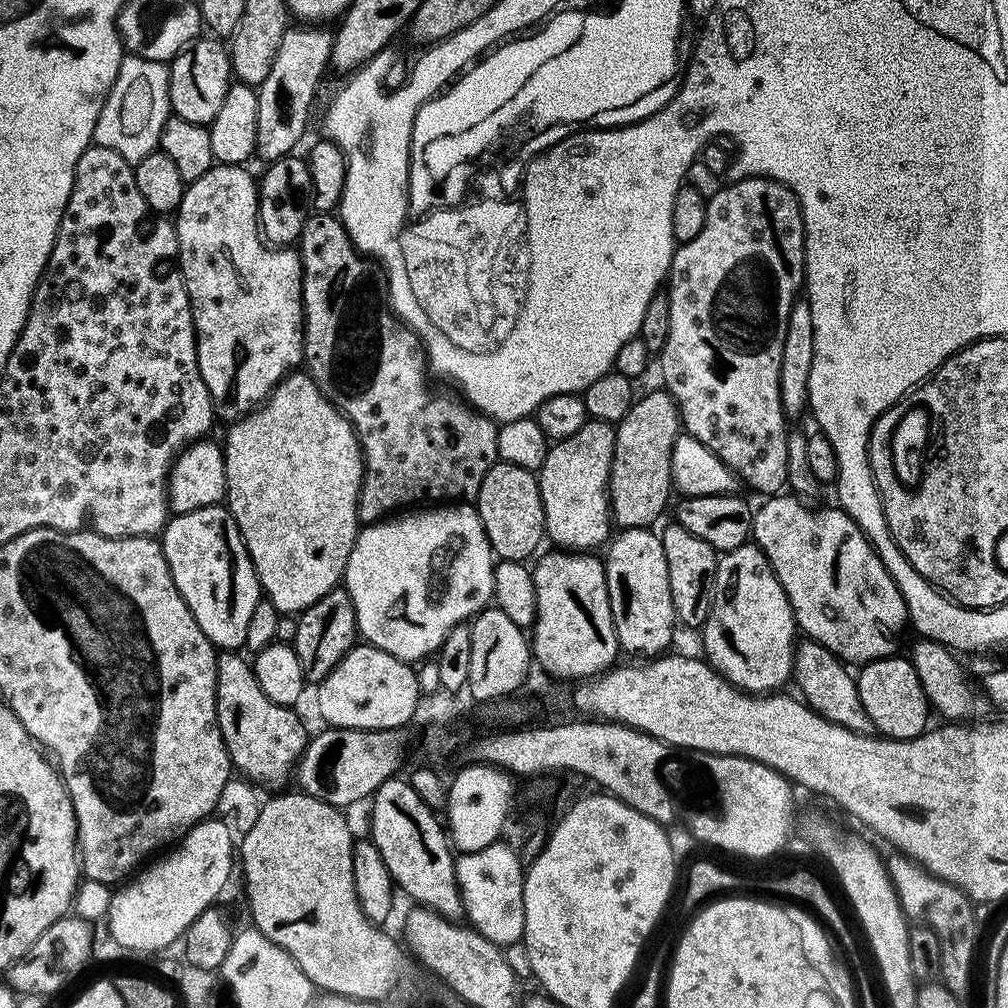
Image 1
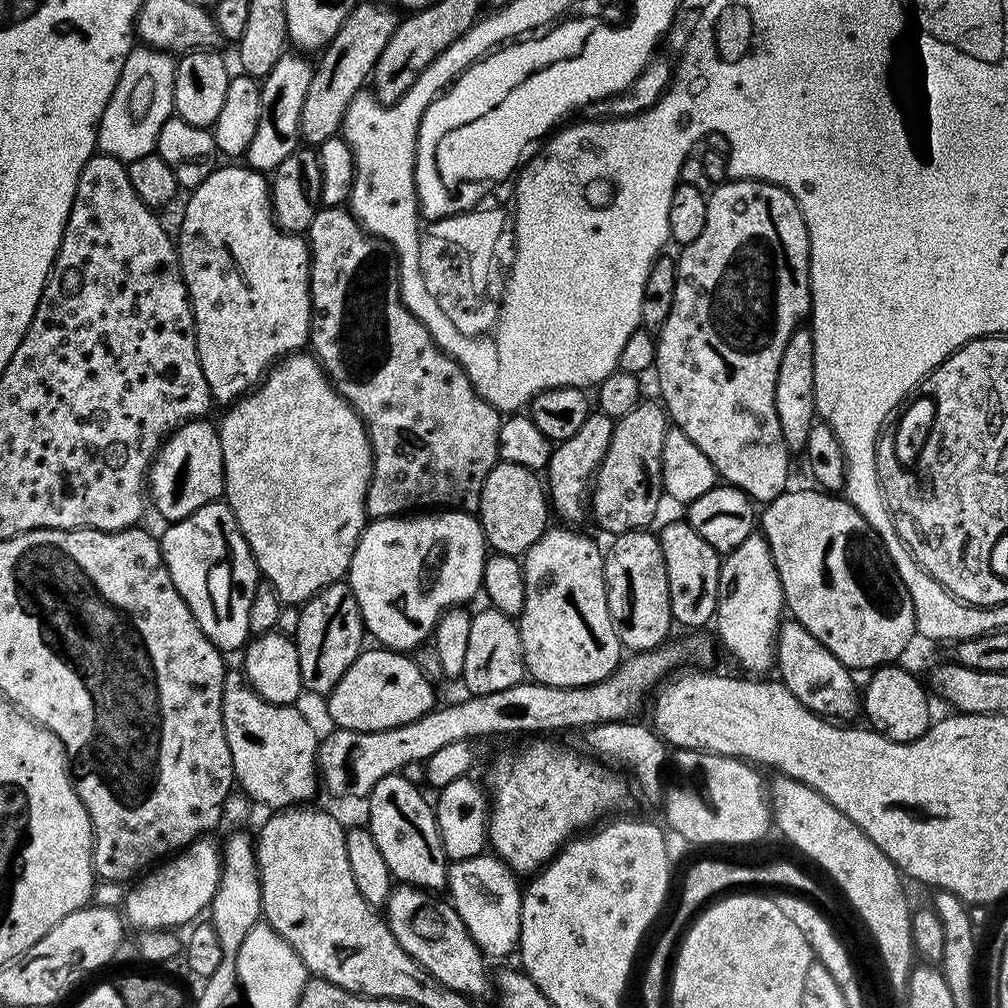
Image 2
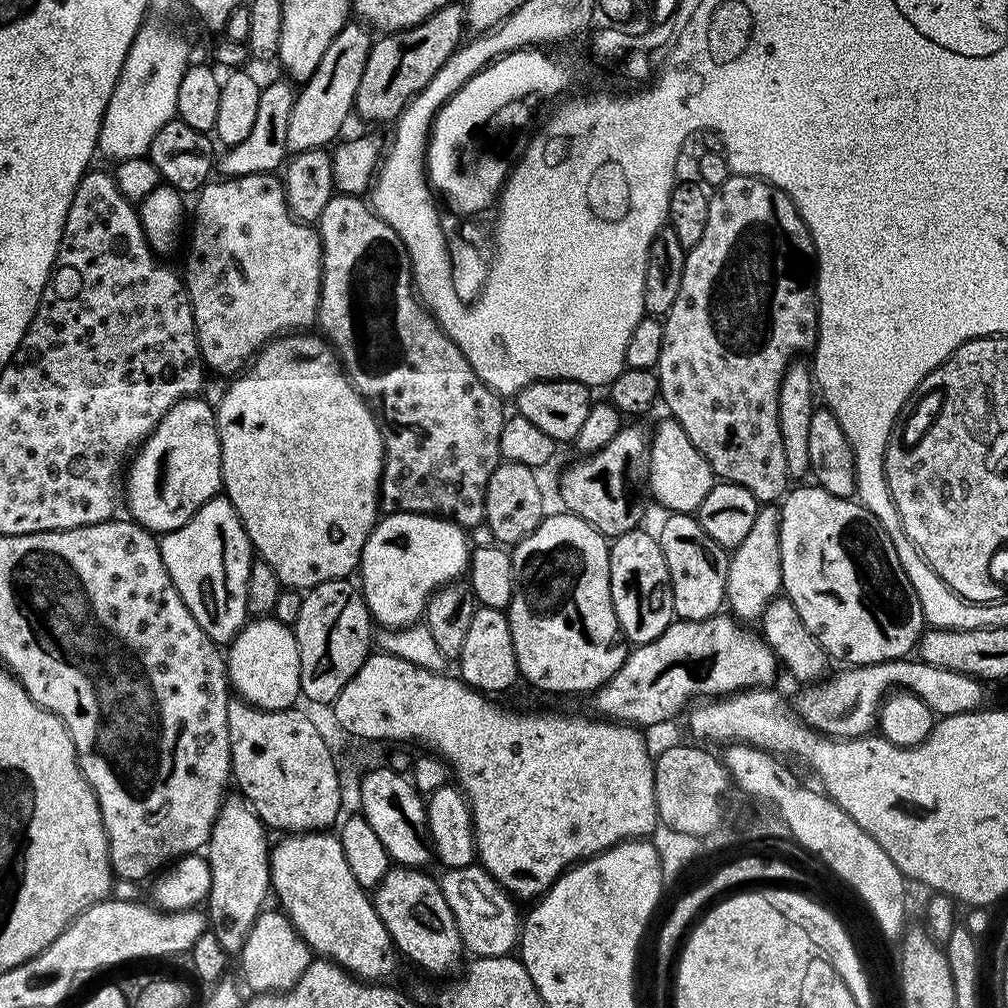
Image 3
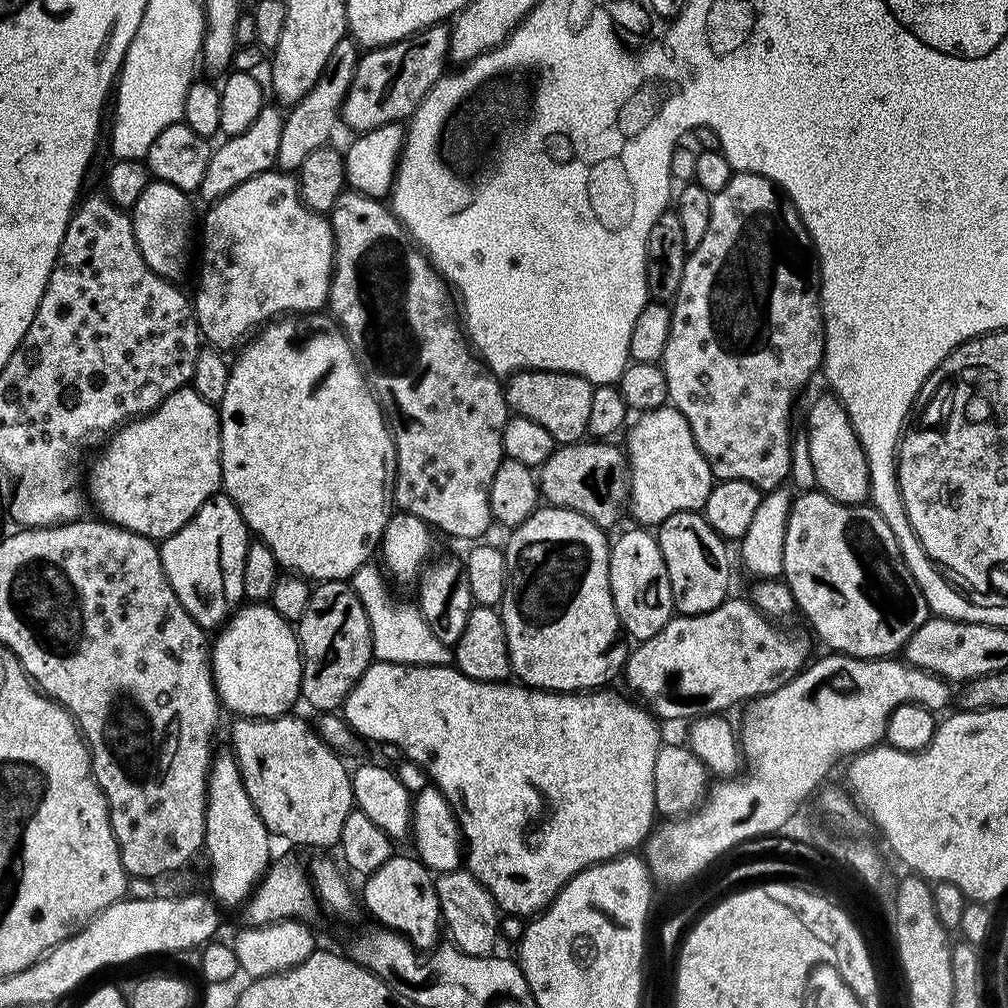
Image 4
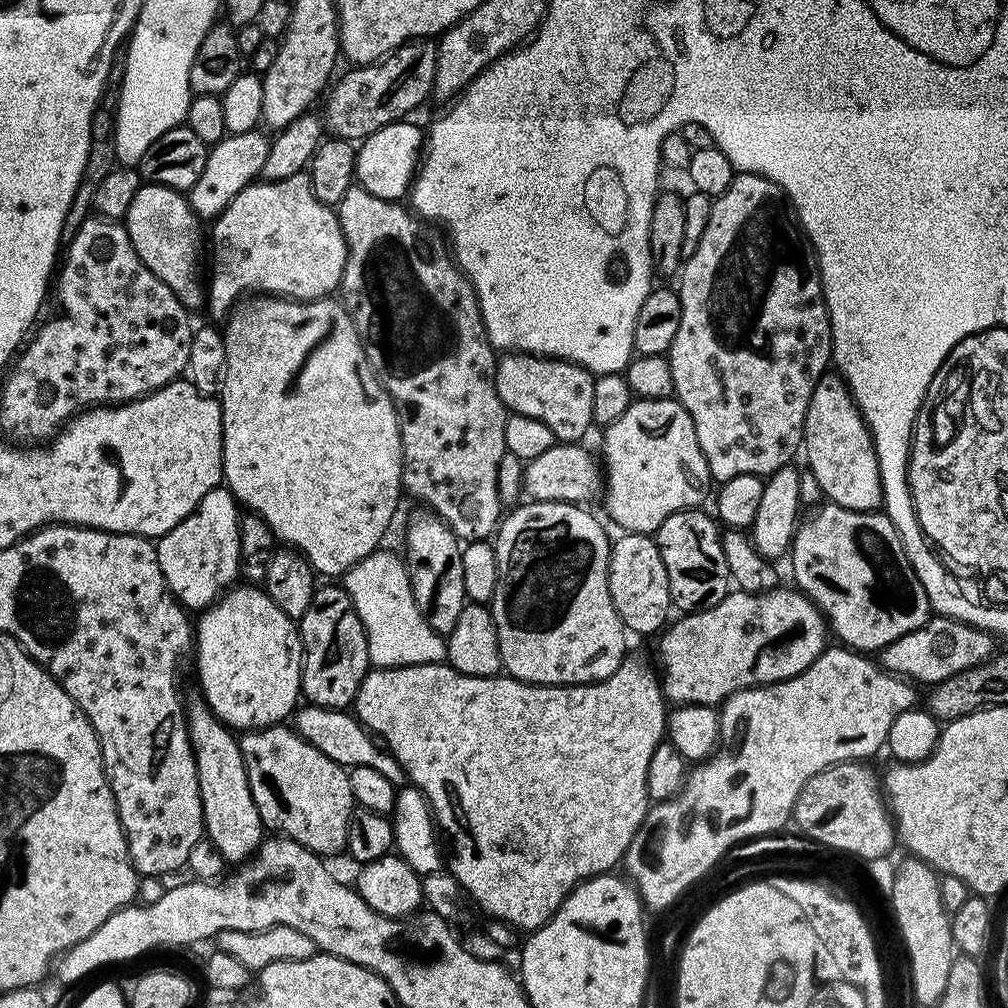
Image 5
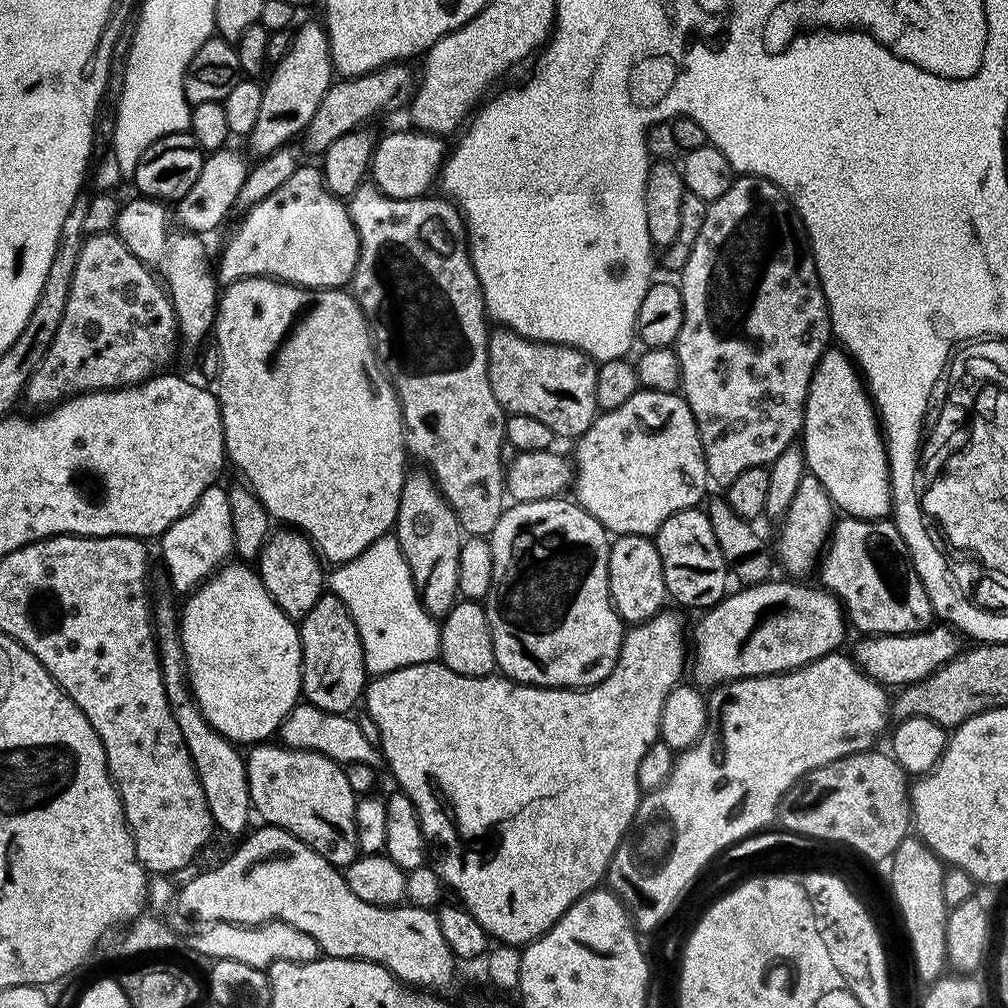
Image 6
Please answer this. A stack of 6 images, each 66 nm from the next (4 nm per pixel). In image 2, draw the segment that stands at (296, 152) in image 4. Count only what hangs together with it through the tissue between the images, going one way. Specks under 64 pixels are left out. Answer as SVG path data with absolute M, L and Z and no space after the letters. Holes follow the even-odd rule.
M357 3L346 22L342 22L342 30L338 30L328 47L319 53L320 61L317 59L312 69L310 90L306 90L306 102L302 102L300 135L305 145L318 146L343 129L344 114L350 102L361 95L363 88L360 87L363 84L365 87L378 58L382 58L382 50L386 50L386 42L390 42L402 19L397 9L384 4Z

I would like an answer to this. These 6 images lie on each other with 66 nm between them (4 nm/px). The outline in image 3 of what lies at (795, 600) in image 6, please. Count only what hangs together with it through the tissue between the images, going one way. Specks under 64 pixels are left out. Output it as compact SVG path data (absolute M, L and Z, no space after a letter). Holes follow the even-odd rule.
M717 614L701 620L673 619L672 624L666 626L666 630L658 634L658 638L654 638L654 642L635 645L620 669L601 688L591 693L590 700L600 711L597 713L601 717L613 722L645 726L644 724L660 724L663 720L678 715L680 711L683 713L689 705L701 698L723 698L734 692L744 692L747 688L771 685L771 680L778 673L776 655L759 631L751 632L748 628L751 627L745 626L731 614Z

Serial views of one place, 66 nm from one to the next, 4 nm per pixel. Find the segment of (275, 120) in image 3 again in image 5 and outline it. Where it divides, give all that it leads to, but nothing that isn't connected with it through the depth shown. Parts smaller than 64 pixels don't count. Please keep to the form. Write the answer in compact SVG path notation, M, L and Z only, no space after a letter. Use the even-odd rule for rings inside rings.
M257 130L246 134L228 134L209 147L206 166L202 169L198 182L194 182L194 186L186 193L188 203L201 221L208 222L220 216L222 210L230 206L232 199L260 176L262 166L266 166L266 154L270 154L269 137L264 137L262 132Z

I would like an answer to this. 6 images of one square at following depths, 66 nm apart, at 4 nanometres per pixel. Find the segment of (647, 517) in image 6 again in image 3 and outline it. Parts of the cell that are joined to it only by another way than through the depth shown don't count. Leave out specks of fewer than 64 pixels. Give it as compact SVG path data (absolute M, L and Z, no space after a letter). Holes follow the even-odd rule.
M664 418L664 421L653 431L650 436L650 447L648 449L648 475L646 477L646 488L652 491L652 496L668 508L672 514L695 513L710 494L714 477L706 458L702 458L700 451L686 438L686 430L678 421Z

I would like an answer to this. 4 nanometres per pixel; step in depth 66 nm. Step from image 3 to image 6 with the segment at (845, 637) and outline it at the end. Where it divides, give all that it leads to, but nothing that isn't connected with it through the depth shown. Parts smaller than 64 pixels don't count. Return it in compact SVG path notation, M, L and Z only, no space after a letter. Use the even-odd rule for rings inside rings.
M837 519L818 561L819 572L819 583L840 599L851 627L860 634L905 636L933 623L930 598L912 566L906 542L891 519Z

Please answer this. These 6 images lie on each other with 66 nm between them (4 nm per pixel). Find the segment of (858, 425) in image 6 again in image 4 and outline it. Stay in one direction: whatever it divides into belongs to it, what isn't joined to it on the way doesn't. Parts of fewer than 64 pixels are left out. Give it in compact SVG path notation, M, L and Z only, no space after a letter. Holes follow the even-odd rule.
M835 395L820 396L808 408L808 428L810 460L816 475L816 488L839 504L862 504L869 499L868 462L851 422Z

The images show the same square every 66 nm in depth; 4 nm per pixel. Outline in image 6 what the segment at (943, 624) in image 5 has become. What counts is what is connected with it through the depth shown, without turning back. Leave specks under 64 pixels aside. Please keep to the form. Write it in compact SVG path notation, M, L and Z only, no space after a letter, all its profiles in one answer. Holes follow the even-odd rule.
M929 626L918 632L911 632L905 636L864 636L860 638L855 650L852 650L853 659L872 680L882 685L918 684L925 680L934 670L946 666L961 651L961 637L948 626Z

